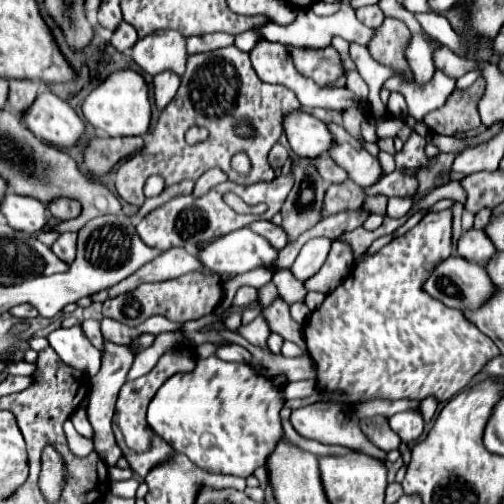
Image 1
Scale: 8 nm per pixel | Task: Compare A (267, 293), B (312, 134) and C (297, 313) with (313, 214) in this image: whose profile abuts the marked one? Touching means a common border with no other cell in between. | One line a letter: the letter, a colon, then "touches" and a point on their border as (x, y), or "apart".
A: apart
B: touches (304, 157)
C: apart

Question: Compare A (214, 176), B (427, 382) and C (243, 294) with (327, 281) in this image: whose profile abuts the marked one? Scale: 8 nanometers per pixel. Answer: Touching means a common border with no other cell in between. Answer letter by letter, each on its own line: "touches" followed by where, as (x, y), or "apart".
A: apart
B: touches (343, 279)
C: apart

